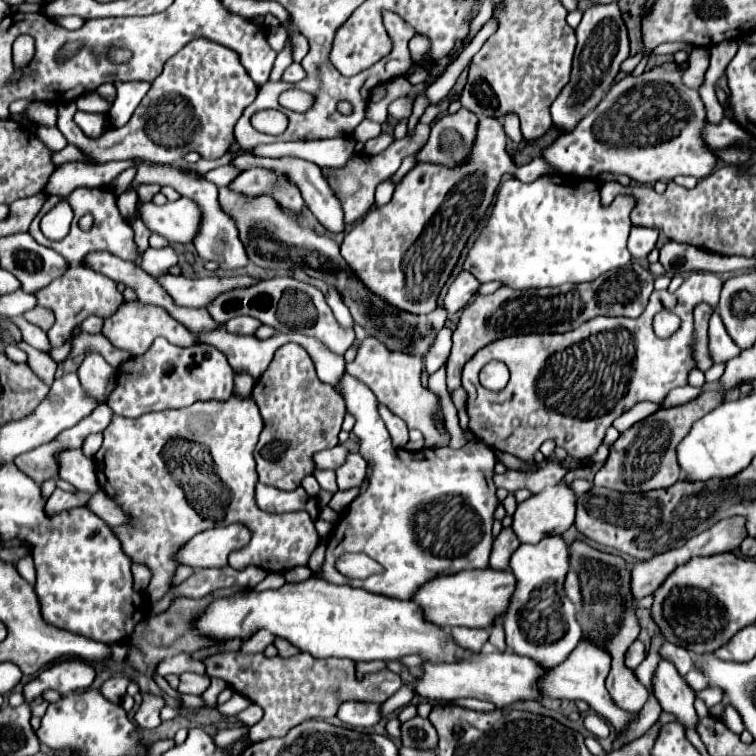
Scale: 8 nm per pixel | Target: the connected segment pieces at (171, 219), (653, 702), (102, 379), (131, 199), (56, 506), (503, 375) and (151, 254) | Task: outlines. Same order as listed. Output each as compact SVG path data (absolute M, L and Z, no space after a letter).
M187 197L165 205L155 205L153 201L139 203L139 217L153 233L163 235L169 243L193 241L201 221L199 207Z
M649 693L649 699L647 699L645 707L643 707L639 713L641 713L641 717L637 719L637 725L633 725L633 731L627 731L627 733L631 733L631 735L641 735L641 733L645 733L645 731L651 729L651 725L657 721L657 717L659 717L659 713L661 713L661 705L659 705L659 701L655 699L653 693Z
M89 351L89 353L85 353L83 363L77 369L77 373L79 373L79 379L83 381L83 387L87 389L87 393L101 399L105 393L105 387L107 387L107 379L113 373L113 367L103 359L101 353Z
M131 189L125 191L123 195L117 197L117 205L119 205L119 213L125 217L125 221L133 221L135 209L137 209L137 193Z
M55 489L53 495L47 499L45 511L59 513L59 511L67 511L67 509L73 509L73 507L81 507L81 505L87 503L87 497L91 497L91 495L89 493L83 493L83 491L67 493L67 491Z
M491 361L481 369L479 381L489 391L503 391L507 387L507 383L509 383L509 369L507 369L505 363Z
M167 245L163 249L153 249L149 247L145 253L143 253L141 268L152 276L161 276L168 273L168 270L173 265L176 265L179 261L179 255L177 251Z

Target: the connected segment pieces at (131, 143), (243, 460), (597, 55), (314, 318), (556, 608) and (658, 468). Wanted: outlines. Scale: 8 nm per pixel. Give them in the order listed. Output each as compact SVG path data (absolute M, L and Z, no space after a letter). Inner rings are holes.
M199 37L187 43L177 55L173 55L163 73L151 83L149 93L135 109L129 123L121 129L109 129L103 137L87 137L73 121L75 101L57 105L57 127L69 143L77 145L83 153L93 157L95 163L119 161L119 159L149 159L161 163L177 163L189 151L197 151L203 159L215 161L227 153L233 141L233 127L243 109L253 103L257 85L247 75L233 49L227 49L215 41Z
M233 395L227 401L197 401L183 409L167 409L157 413L147 413L137 419L127 419L115 415L111 425L103 431L103 445L95 455L95 473L99 485L105 493L115 499L127 513L131 513L133 523L123 527L113 527L121 539L123 551L135 561L151 569L153 577L147 587L151 601L161 599L169 589L179 567L175 553L197 533L225 527L231 523L247 525L255 535L253 541L229 555L229 565L243 569L247 565L257 565L265 571L287 571L299 565L307 565L311 553L319 545L319 535L315 531L313 519L309 513L291 511L291 513L267 513L255 505L255 459L253 451L263 429L263 417L259 407L251 397Z
M617 3L589 7L583 13L575 34L577 45L575 61L573 61L573 69L571 69L571 79L563 87L559 97L551 103L553 129L557 129L559 133L567 133L567 131L575 129L575 125L599 105L599 101L611 89L611 85L621 69L621 63L629 57L627 27L623 23L623 17L621 17Z
M275 277L269 281L261 281L259 285L255 285L251 289L237 289L237 291L225 293L225 295L217 297L211 305L207 305L207 311L219 323L227 323L229 319L239 317L239 315L255 317L263 325L269 325L269 327L277 329L279 333L301 333L301 335L313 337L337 355L343 355L355 339L353 330L339 327L339 323L335 321L327 301L325 301L325 295L317 287L295 281L293 277Z
M543 537L539 545L519 545L511 555L509 567L517 577L517 589L507 613L503 615L503 629L507 647L517 655L527 655L543 667L553 669L563 663L581 641L581 629L575 619L575 607L563 593L563 579L569 569L567 545L563 537ZM563 603L571 603L571 619L563 613Z
M705 391L685 405L659 409L647 419L635 423L631 429L621 433L619 439L609 447L609 457L605 465L595 473L595 485L621 493L643 493L651 489L671 487L681 477L675 453L679 441L691 431L691 425L695 421L699 421L703 415L707 415L721 403L723 403L721 391Z

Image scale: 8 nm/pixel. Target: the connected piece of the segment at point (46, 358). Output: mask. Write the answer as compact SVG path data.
M27 347L27 355L29 355L29 365L31 369L47 383L51 385L53 383L53 375L55 375L55 369L57 369L57 363L53 361L53 357L49 353L43 353L43 351L37 351L33 347Z

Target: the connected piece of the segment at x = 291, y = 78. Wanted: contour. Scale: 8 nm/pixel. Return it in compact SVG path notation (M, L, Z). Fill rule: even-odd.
M291 63L291 65L289 65L289 69L283 73L281 81L287 81L287 83L297 83L297 81L301 81L303 77L305 77L303 67L301 67L299 63Z

